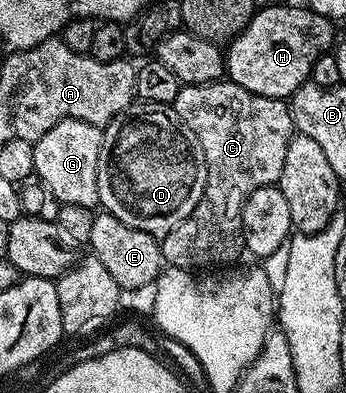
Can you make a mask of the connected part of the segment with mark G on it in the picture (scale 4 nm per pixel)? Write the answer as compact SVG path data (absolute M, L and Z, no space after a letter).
M68 127L50 136L47 140L41 140L34 145L35 149L35 171L40 176L49 178L52 183L51 193L62 204L77 204L89 209L94 209L99 201L99 183L101 176L93 174L93 170L101 166L97 158L105 158L103 154L103 136L94 128Z

